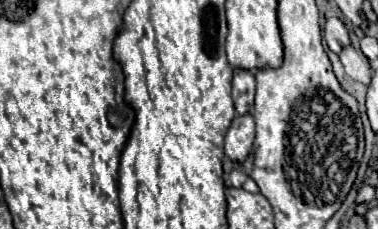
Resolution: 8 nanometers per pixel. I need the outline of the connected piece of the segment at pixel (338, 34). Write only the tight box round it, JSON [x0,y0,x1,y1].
[323,16,351,54]

